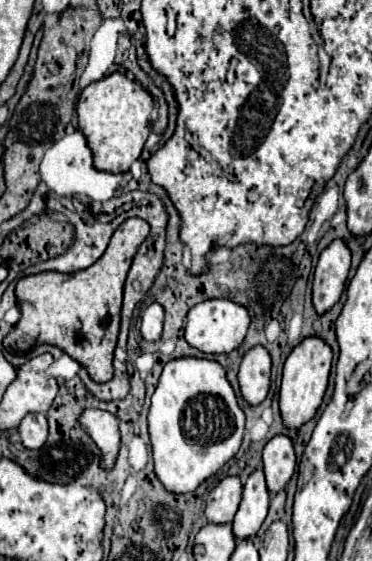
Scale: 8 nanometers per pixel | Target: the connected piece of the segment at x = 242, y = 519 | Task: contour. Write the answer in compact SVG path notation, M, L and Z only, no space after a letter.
M258 467L244 483L242 503L232 521L234 537L244 539L256 535L268 515L268 505L270 505L270 491L266 487L264 471Z

